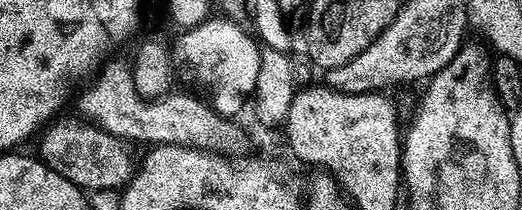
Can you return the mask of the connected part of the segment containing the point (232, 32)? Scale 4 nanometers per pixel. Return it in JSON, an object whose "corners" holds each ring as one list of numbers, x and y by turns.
{"corners":[[205,22,179,34,181,36,177,38,176,45,170,48,179,79,181,76,186,83,193,84,197,88,193,89,206,97,206,103,219,116,239,117,239,112,243,110,244,103,249,103,258,82,259,45,228,22,216,25]]}

